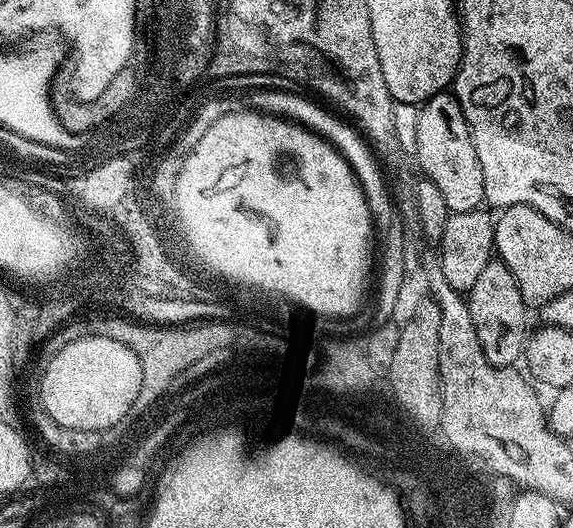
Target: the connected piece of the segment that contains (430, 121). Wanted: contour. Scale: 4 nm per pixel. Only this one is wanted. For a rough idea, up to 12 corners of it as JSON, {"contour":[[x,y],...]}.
{"contour":[[449,91],[417,109],[414,156],[451,212],[483,207],[484,178]]}

